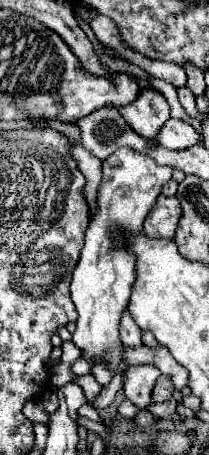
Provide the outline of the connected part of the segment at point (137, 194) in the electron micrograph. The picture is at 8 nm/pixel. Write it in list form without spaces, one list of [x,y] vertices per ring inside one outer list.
[[[128,147],[116,149],[102,161],[102,181],[96,193],[96,213],[86,229],[80,261],[74,269],[70,285],[72,301],[76,303],[78,321],[72,341],[82,349],[88,363],[106,359],[110,367],[122,365],[122,341],[118,321],[130,301],[132,283],[136,281],[136,255],[130,251],[128,241],[142,231],[148,211],[154,207],[162,185],[172,177],[172,167],[156,165],[148,153]]]

